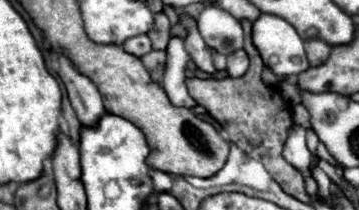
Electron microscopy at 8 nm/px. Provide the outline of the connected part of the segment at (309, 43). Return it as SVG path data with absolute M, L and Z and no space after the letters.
M307 39L305 41L305 51L307 51L311 67L315 67L315 65L321 65L329 57L331 47L321 39Z

